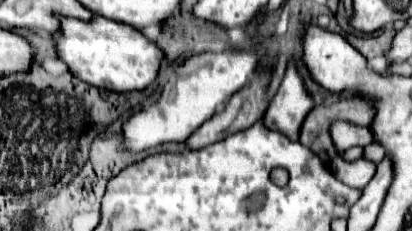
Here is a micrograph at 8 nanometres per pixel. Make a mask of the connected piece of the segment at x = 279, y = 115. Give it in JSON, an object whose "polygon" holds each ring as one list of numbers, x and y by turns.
{"polygon":[[290,60,284,80,264,114,264,124,270,126,272,130,286,134,290,140,298,140,300,126,312,108,314,100,296,64]]}

